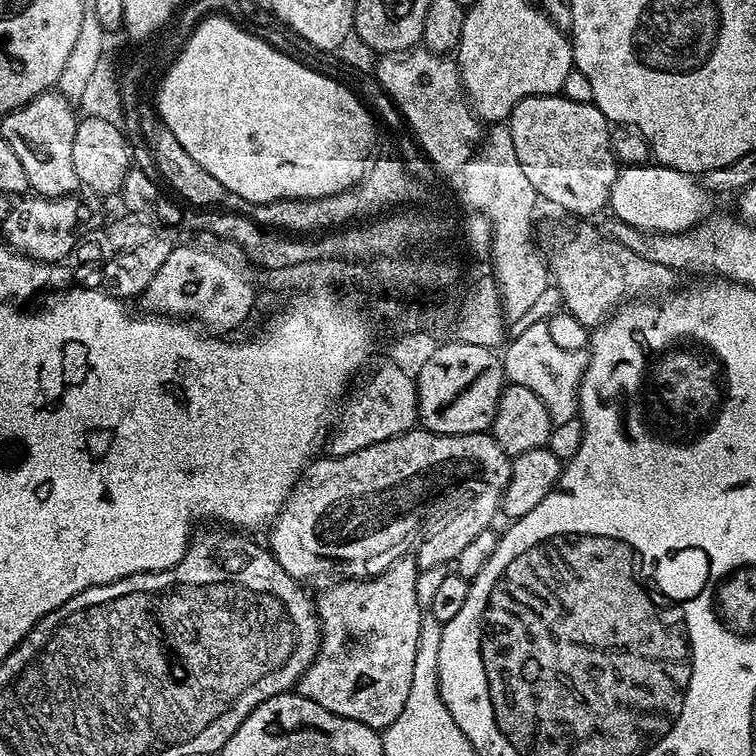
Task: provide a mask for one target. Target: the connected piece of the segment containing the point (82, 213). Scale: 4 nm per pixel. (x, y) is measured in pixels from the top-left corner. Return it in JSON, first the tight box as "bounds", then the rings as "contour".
{"bounds":[2,195,88,264],"contour":[[[29,195],[15,201],[9,217],[2,226],[3,239],[17,252],[44,264],[59,264],[67,261],[75,253],[76,245],[82,239],[80,228],[87,229],[88,208],[80,204],[81,197]]]}

